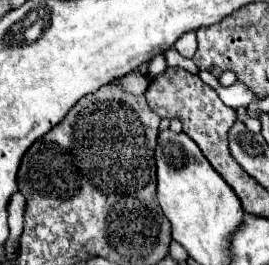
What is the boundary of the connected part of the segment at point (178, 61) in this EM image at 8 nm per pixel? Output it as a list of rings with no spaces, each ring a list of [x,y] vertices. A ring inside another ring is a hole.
[[[174,48],[166,50],[166,52],[164,52],[164,58],[166,58],[166,64],[168,64],[168,66],[182,66],[182,68],[186,68],[188,72],[192,72],[192,70],[196,68],[196,66],[192,64],[192,60],[188,60],[188,58],[180,56]]]

